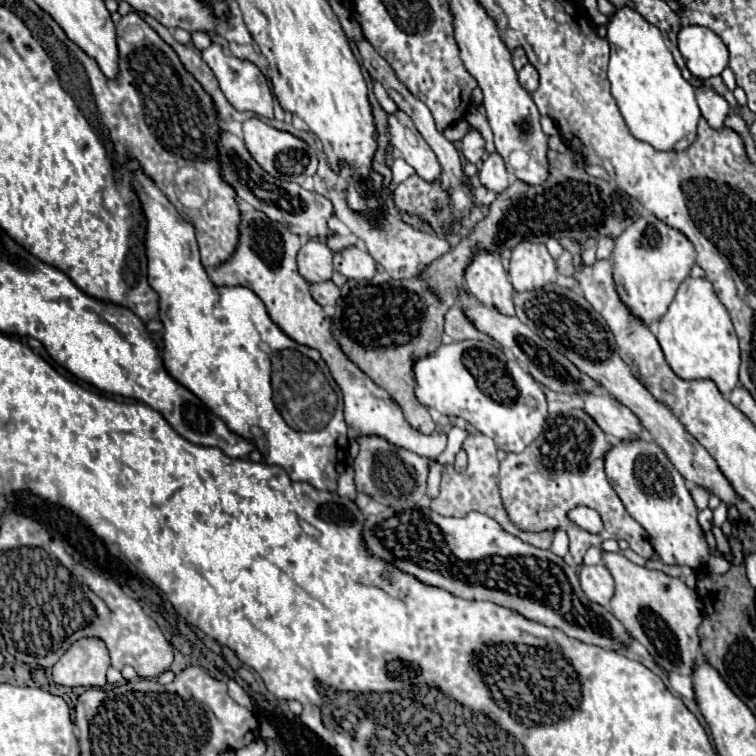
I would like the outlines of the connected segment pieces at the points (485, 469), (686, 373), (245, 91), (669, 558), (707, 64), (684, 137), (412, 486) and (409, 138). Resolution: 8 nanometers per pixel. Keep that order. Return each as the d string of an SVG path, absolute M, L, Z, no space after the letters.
M472 433L466 441L464 441L464 449L468 453L468 467L464 473L454 471L452 465L444 465L442 467L442 489L440 495L436 499L432 499L430 509L444 515L444 517L466 517L470 511L478 511L484 513L488 517L492 517L494 521L498 521L502 525L504 531L520 537L522 541L540 547L540 549L548 549L552 545L554 539L554 531L524 531L516 525L512 525L504 505L502 505L502 497L500 497L500 489L498 489L498 459L496 459L496 445L490 437L484 437L482 433Z
M686 277L668 311L658 321L658 343L672 371L682 379L712 379L722 395L738 385L740 349L726 307L716 297L712 283L704 277Z
M212 43L208 49L202 51L202 59L208 63L208 67L214 71L218 83L220 83L220 89L222 93L228 97L228 101L232 103L232 107L236 111L254 111L256 115L260 117L268 117L272 119L272 103L274 103L274 97L272 97L272 91L268 87L268 81L266 77L262 75L262 71L246 61L246 59L238 59L230 53L226 53L218 43Z
M638 437L634 441L612 445L608 453L604 453L604 471L630 517L636 519L652 537L652 547L664 563L694 569L708 561L710 553L698 525L698 511L686 489L686 481L654 441Z
M702 25L682 27L678 33L678 49L690 73L700 79L720 75L728 65L726 45L716 37L716 33Z
M620 7L612 13L606 27L606 39L610 43L608 79L630 133L660 151L686 149L696 139L700 109L696 91L676 67L660 29L632 7Z
M358 435L358 455L354 459L354 483L356 491L376 499L382 505L396 505L396 509L408 509L408 507L420 507L426 497L426 479L428 479L428 465L430 461L426 457L420 457L416 453L408 453L408 449L400 449L384 437L364 437Z
M396 111L388 115L388 131L390 143L398 149L398 155L416 169L416 173L426 181L436 181L442 175L436 153L428 149L424 137L420 137L418 129L412 125L412 119L404 111Z

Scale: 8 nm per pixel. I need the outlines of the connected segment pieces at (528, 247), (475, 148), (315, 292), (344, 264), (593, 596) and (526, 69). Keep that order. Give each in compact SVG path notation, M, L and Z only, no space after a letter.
M522 241L512 249L510 281L516 291L532 291L556 283L556 261L550 257L546 245Z
M470 127L470 133L466 133L462 137L462 153L466 157L466 161L472 163L480 163L484 157L484 137L480 135L478 129Z
M320 281L320 283L310 283L310 295L314 297L316 303L324 305L336 305L340 297L340 289L332 281Z
M348 247L334 253L334 269L348 279L372 279L376 271L376 261L364 247Z
M582 565L580 585L590 601L596 601L596 603L608 607L608 603L614 595L614 581L604 565L590 565L590 567Z
M524 65L522 69L520 69L520 73L518 73L518 79L520 79L520 83L522 83L522 87L526 89L526 91L530 91L530 93L534 93L536 91L536 87L538 87L538 73L536 73L536 69L534 69L534 65Z

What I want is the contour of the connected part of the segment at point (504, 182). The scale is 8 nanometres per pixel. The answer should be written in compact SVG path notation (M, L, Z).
M494 153L482 161L478 177L480 177L480 183L494 193L502 193L508 187L508 171L498 153Z

